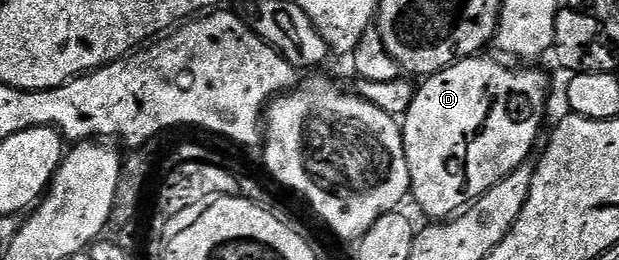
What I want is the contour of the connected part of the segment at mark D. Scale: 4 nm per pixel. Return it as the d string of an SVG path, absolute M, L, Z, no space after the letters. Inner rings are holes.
M487 54L469 56L467 60L458 60L452 66L440 70L435 76L427 76L417 85L412 106L408 106L405 116L401 117L400 127L402 129L402 145L404 154L408 162L410 171L410 192L412 200L422 207L422 212L426 218L433 218L441 222L455 214L463 211L467 206L478 200L491 188L496 186L508 174L516 171L520 165L527 163L531 159L530 151L534 148L534 143L538 140L538 135L542 132L542 119L546 116L546 76L542 72L537 72L534 66L518 66L522 68L509 68L506 64L501 64L498 60L493 60Z

